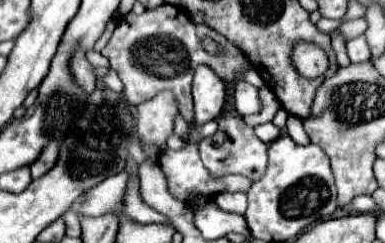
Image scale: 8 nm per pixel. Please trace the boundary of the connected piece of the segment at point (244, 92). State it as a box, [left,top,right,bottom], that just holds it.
[234,81,260,115]

